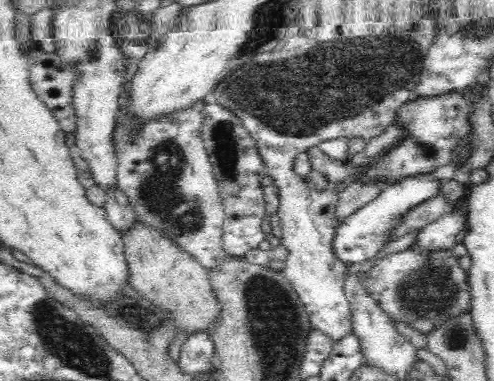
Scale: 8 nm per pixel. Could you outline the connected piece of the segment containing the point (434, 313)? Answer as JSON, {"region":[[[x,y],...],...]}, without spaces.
{"region":[[[416,242],[403,252],[377,259],[371,270],[358,274],[358,280],[365,293],[389,317],[391,324],[403,322],[426,336],[442,322],[455,321],[469,313],[468,273],[459,266],[459,256],[453,254],[451,247],[424,250]]]}

